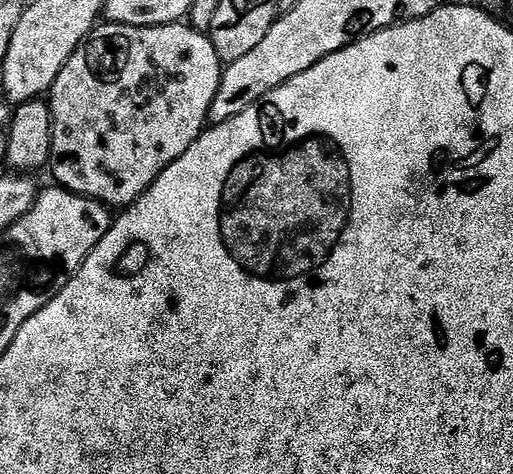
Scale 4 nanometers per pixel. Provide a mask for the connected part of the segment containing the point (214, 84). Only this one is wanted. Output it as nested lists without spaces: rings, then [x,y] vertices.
[[[101,23],[93,28],[87,40],[78,46],[78,50],[62,66],[62,74],[54,82],[50,95],[47,97],[48,109],[52,115],[52,159],[50,161],[50,173],[59,187],[67,192],[73,192],[79,196],[85,196],[91,200],[97,200],[109,210],[123,210],[136,201],[147,188],[155,182],[186,150],[190,150],[192,143],[197,140],[201,132],[205,131],[208,124],[208,111],[214,102],[214,98],[220,89],[220,73],[222,61],[218,50],[214,50],[211,35],[194,30],[187,23],[163,24],[162,26],[150,26],[139,28],[138,26],[126,26],[125,24]]]

